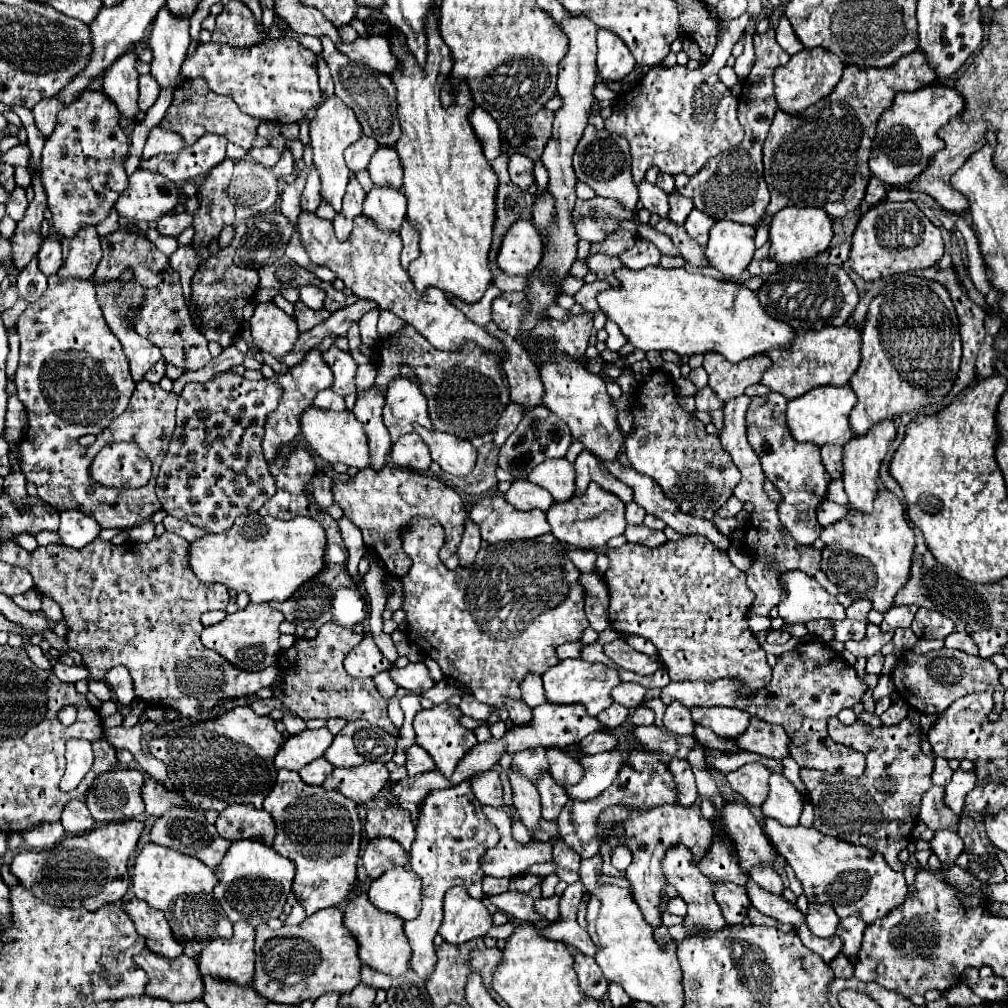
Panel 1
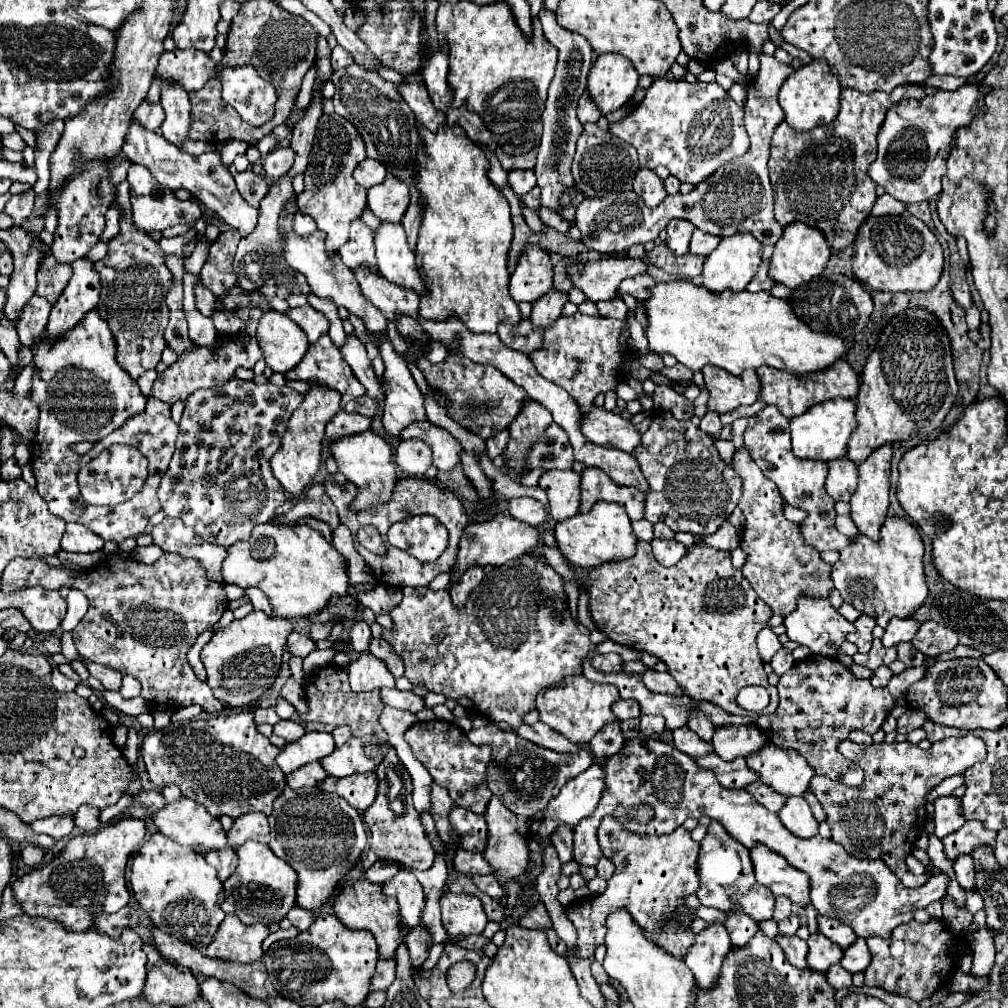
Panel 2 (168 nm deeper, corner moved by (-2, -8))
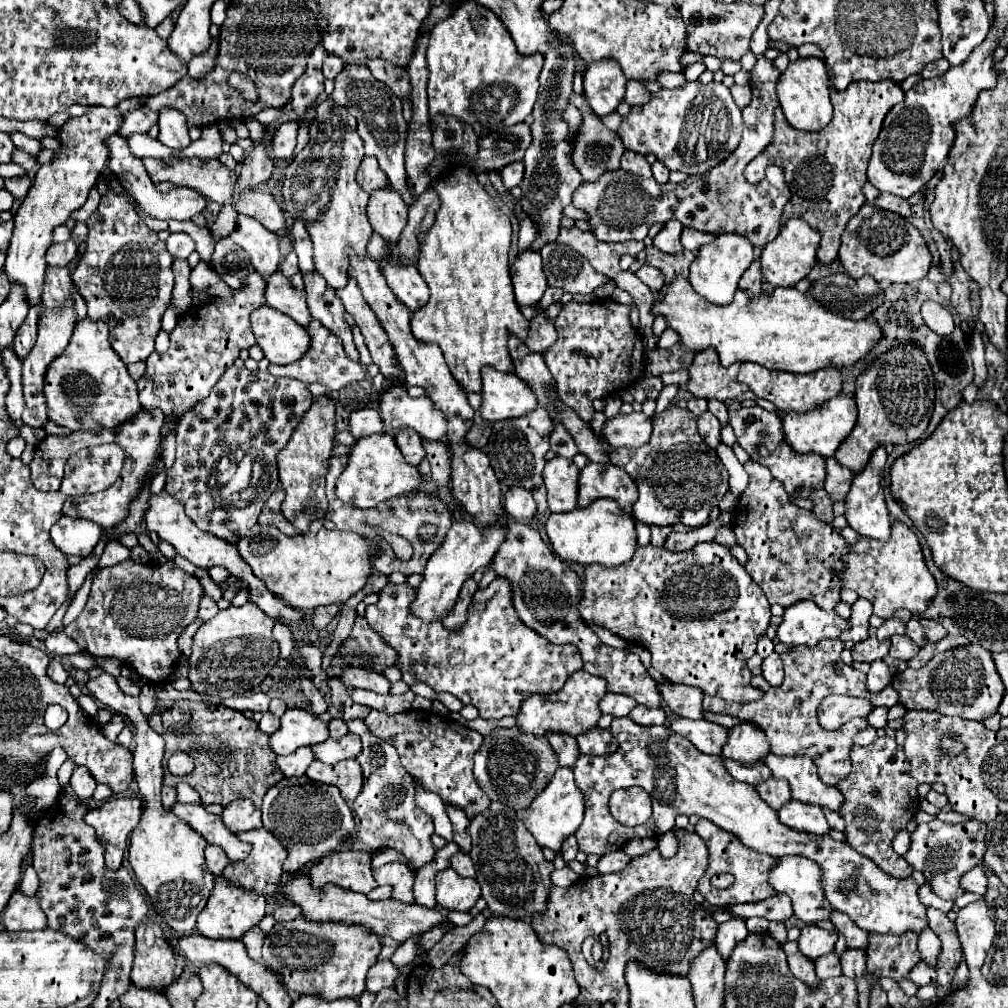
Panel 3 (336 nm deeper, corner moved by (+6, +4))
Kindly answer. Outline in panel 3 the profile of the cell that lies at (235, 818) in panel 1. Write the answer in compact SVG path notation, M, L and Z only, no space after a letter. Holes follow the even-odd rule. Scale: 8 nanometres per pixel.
M244 799L230 801L222 811L222 819L224 819L224 825L234 833L262 827L260 811L254 807L252 801L244 801Z

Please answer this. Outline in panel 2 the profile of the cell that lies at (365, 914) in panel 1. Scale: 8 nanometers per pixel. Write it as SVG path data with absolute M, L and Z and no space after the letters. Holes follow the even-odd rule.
M342 879L340 883L340 893L334 901L334 913L336 917L352 931L370 931L378 943L378 957L380 959L396 959L396 949L402 943L402 919L398 911L398 903L394 897L384 897L382 895L382 885L374 885L366 879L350 881Z

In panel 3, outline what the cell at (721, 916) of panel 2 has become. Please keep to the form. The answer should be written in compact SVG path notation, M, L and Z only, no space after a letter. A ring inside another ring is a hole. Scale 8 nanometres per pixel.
M778 893L770 899L756 901L756 903L731 905L726 907L726 910L732 911L736 917L742 917L742 919L764 917L764 919L776 921L776 923L784 923L794 915L792 905L790 905L790 897L786 897L784 893Z

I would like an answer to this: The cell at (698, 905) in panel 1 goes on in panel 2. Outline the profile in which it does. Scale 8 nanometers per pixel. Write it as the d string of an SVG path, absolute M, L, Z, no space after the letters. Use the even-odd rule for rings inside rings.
M710 923L694 937L694 945L686 951L686 965L694 973L700 987L710 987L720 971L722 959L730 951L732 943L722 923Z

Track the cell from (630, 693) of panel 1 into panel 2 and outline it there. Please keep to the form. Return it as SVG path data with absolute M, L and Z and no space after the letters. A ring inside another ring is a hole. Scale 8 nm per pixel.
M620 699L612 705L614 715L624 721L624 719L632 719L632 717L640 717L640 705L634 699Z

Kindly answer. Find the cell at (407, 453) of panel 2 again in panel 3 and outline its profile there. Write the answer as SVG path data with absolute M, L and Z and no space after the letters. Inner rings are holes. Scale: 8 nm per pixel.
M400 429L394 439L406 461L410 461L410 465L420 465L424 459L424 447L418 433L414 433L414 429Z

